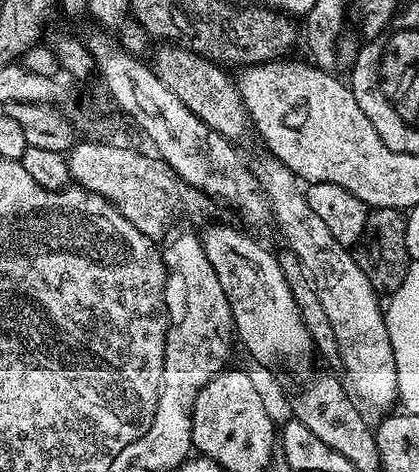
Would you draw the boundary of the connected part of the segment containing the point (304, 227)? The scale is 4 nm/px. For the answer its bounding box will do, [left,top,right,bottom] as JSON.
[252,154,399,407]

